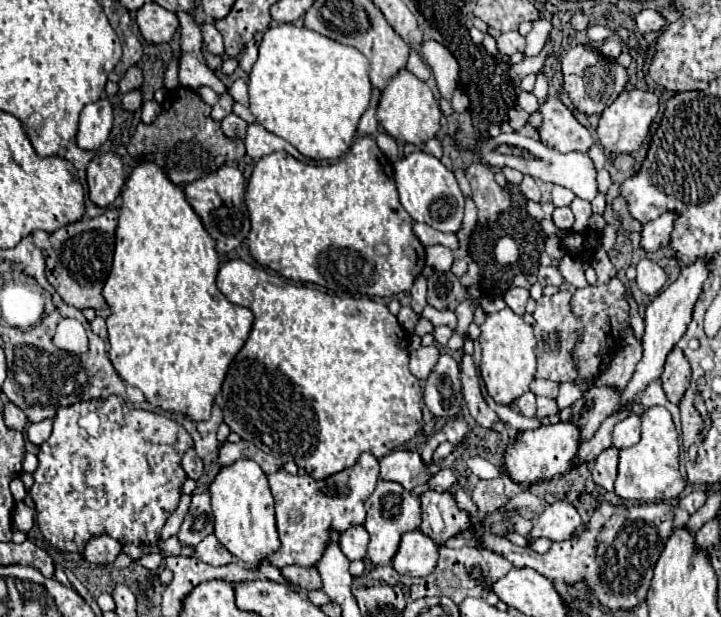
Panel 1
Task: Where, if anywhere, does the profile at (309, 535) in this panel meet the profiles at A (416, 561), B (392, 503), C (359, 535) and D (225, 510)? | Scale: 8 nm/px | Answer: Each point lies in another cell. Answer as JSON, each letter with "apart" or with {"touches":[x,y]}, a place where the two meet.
{"A":"apart","B":{"touches":[366,499]},"C":{"touches":[351,526]},"D":{"touches":[275,519]}}

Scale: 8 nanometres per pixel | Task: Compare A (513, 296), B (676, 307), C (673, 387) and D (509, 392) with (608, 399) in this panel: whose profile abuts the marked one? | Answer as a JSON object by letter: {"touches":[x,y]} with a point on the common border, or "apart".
{"A":"apart","B":{"touches":[619,399]},"C":"apart","D":"apart"}

